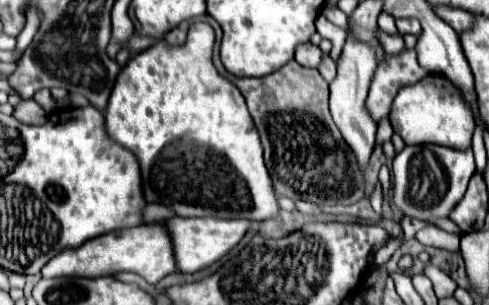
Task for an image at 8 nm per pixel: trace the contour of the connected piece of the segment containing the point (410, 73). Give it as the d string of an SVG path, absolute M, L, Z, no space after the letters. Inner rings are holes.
M407 50L403 58L389 56L387 66L377 66L371 86L369 86L369 96L367 96L367 108L371 110L371 116L379 122L385 118L391 110L391 102L397 94L397 90L405 84L413 84L419 78L423 78L427 72L417 66L415 62L415 50Z

